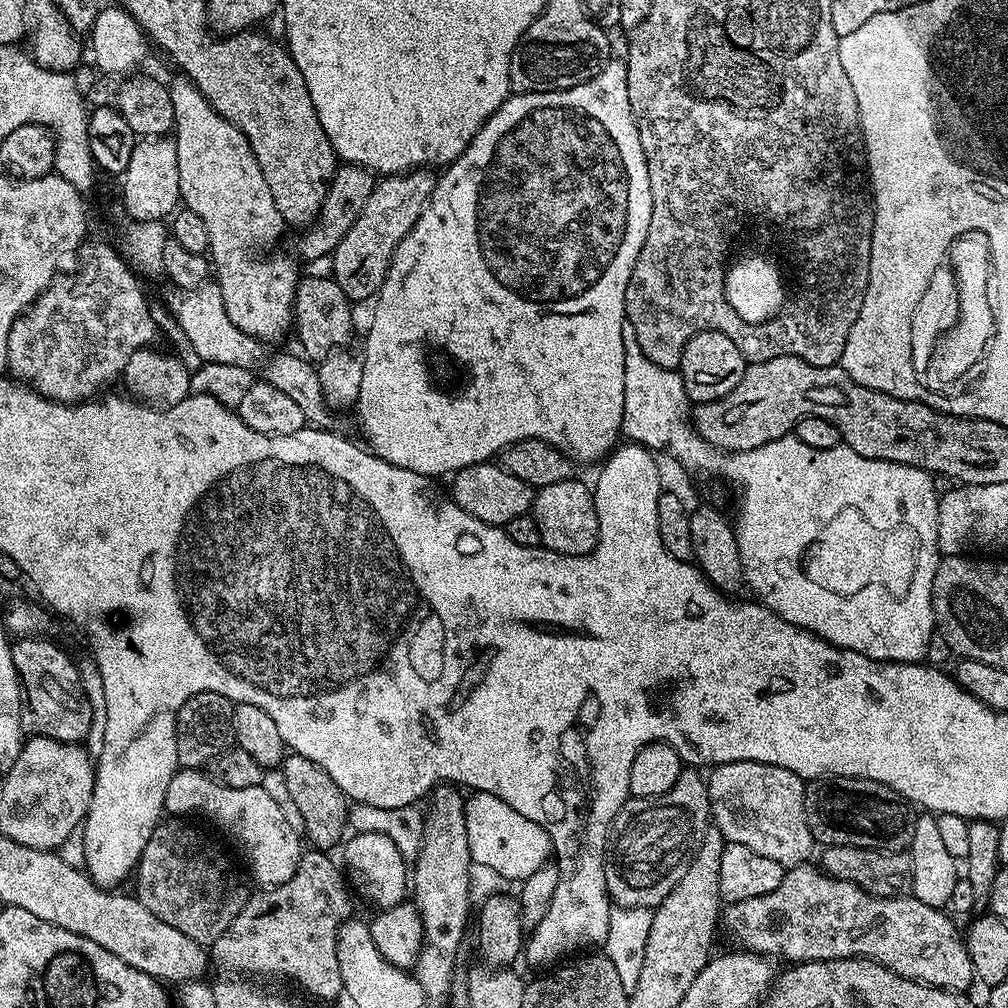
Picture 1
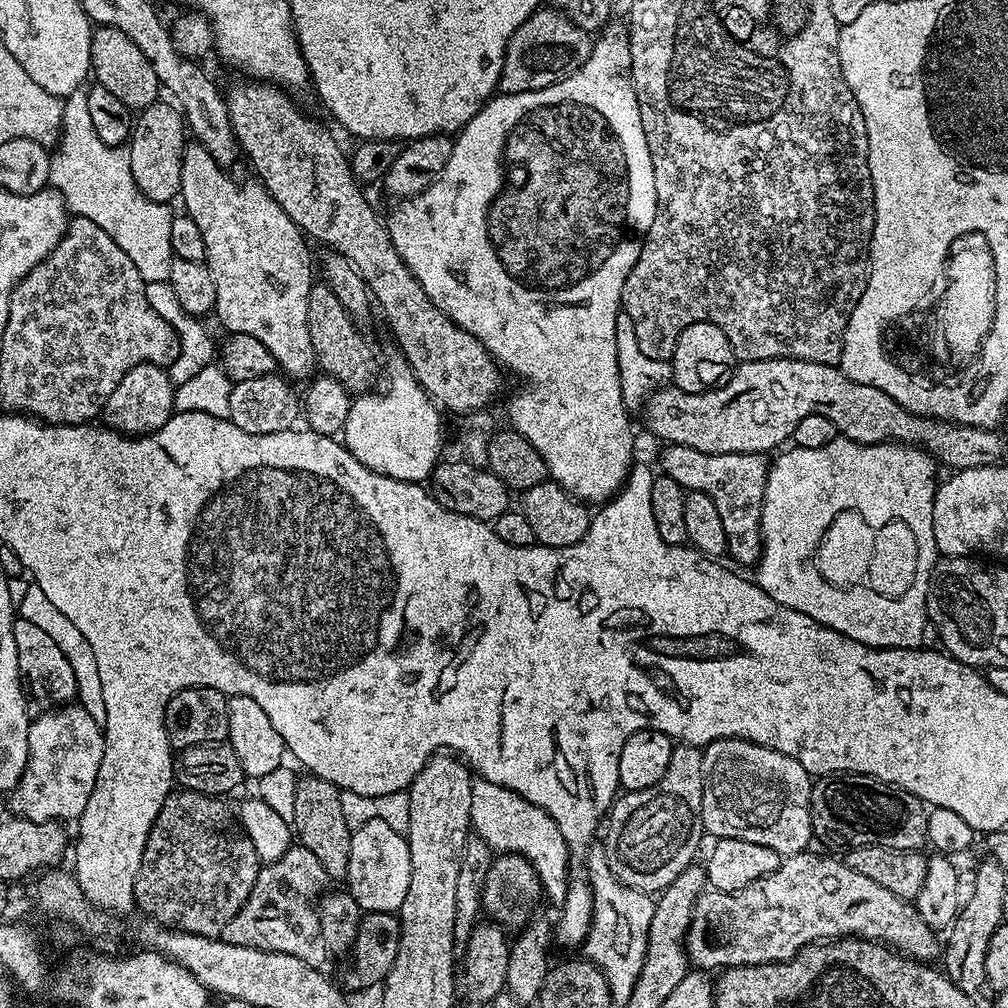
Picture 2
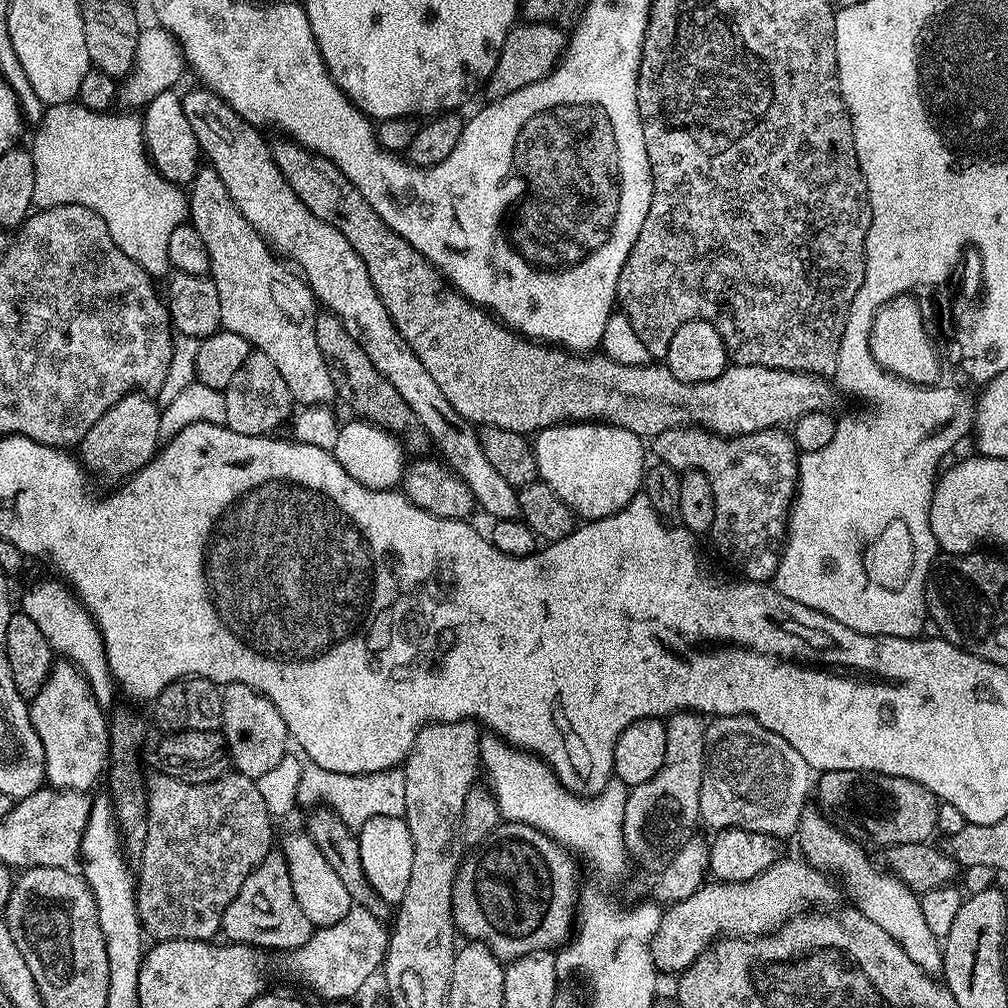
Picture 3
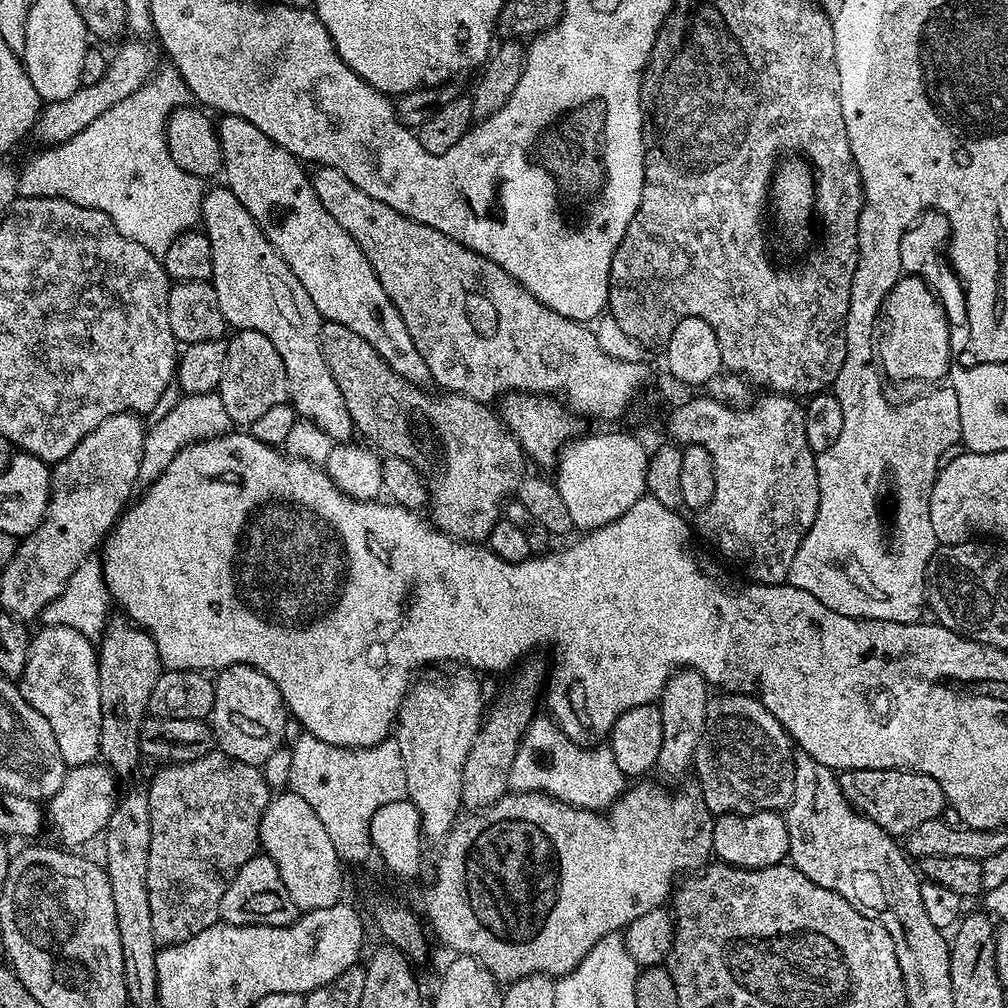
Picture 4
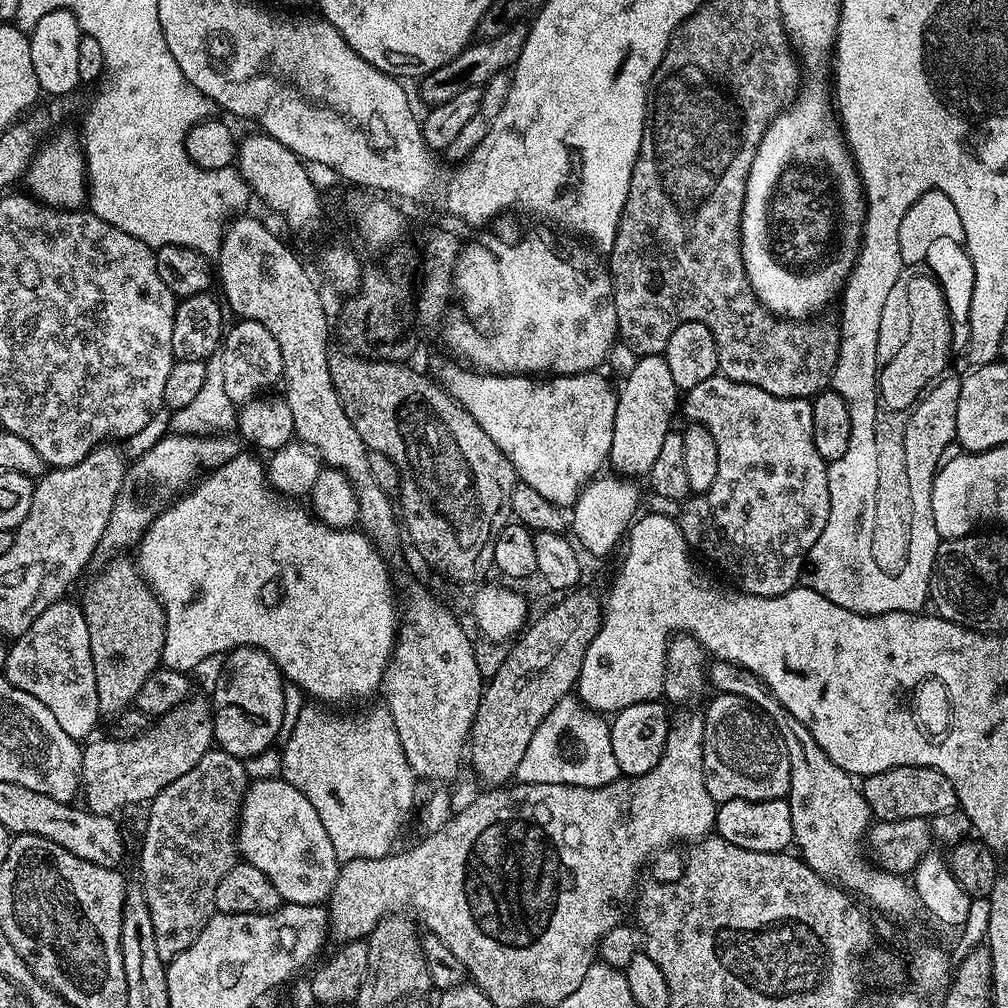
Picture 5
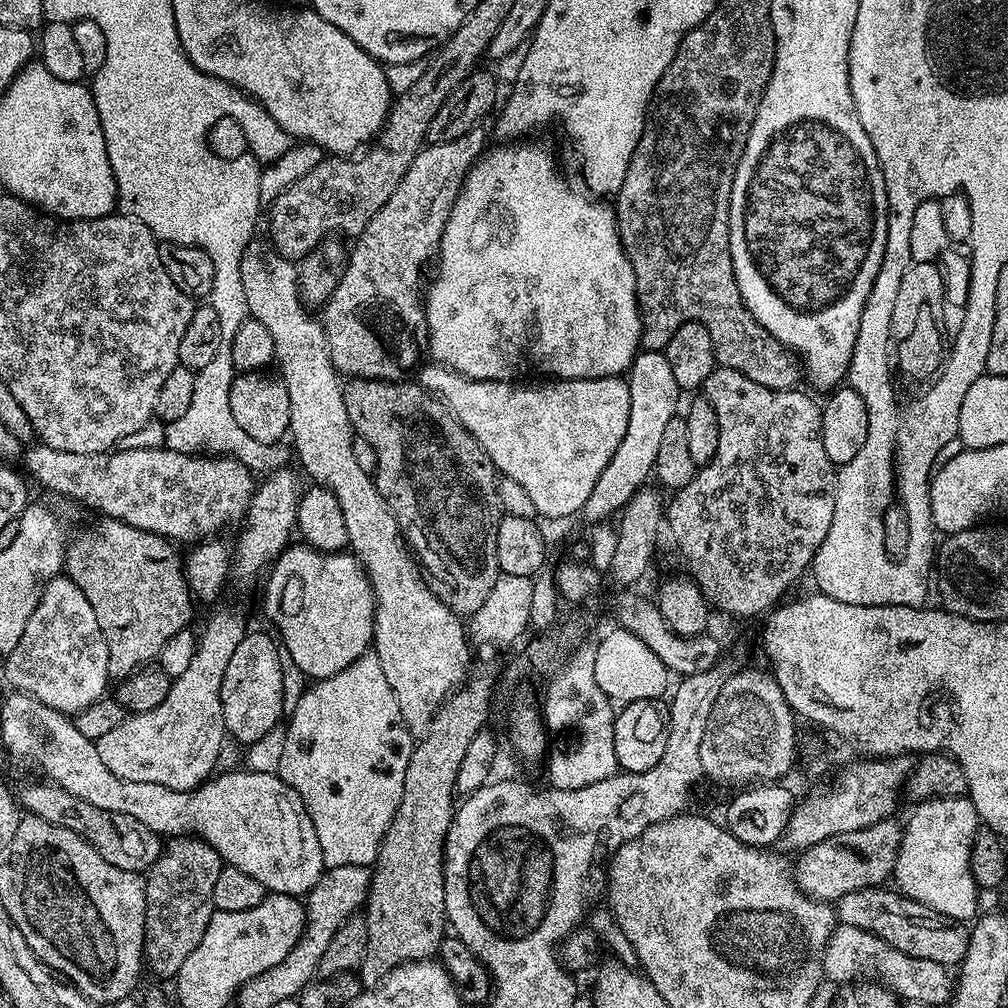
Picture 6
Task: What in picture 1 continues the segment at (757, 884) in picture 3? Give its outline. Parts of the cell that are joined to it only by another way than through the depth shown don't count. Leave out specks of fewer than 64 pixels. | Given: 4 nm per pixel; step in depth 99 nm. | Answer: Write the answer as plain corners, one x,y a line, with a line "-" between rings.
805,862
799,864
797,868
787,869
782,878
782,882
778,882
778,886
770,894
762,894
758,898
746,898
742,902
731,905
732,920
736,924
740,924
740,940
745,949
751,953
763,954
768,958
783,958
788,962
807,962
809,960
848,960
851,953
865,952
868,959
877,956
884,963
892,964
895,971
902,978
907,980
915,980
918,984
928,984
931,988
945,988
948,992
957,994
967,993
968,987
971,986
972,980
974,984
974,973
972,971
972,959
968,953
968,947
964,944
961,933
956,933
956,928
952,925
953,917
947,911
931,908
926,906
921,900
917,900
911,894
897,894
894,896
873,896
870,892
865,892
859,884
853,884
851,880
835,880
832,876
822,871
819,867
813,866
811,863

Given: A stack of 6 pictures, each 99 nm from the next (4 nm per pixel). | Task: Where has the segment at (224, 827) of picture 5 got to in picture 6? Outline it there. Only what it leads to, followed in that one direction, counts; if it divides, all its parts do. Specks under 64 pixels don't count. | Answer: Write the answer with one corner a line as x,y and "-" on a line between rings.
195,835
171,837
163,845
160,857
144,876
146,922
144,923
144,959
147,971
171,981
182,970
182,962
202,942
214,911
214,885
222,861
214,846

